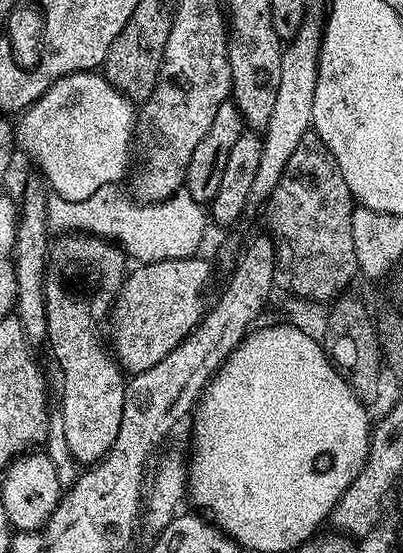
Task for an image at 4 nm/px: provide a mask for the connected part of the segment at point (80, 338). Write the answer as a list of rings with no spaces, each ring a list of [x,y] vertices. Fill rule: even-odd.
[[[73,231],[57,236],[48,250],[44,274],[48,324],[46,345],[47,348],[52,348],[52,353],[56,356],[61,371],[64,372],[64,402],[58,406],[58,412],[62,417],[63,430],[66,431],[70,455],[77,463],[83,461],[97,463],[103,460],[113,447],[118,436],[118,427],[121,426],[126,377],[106,344],[106,322],[116,303],[116,296],[120,294],[120,288],[124,285],[124,278],[129,272],[130,265],[124,250],[116,241],[107,237],[95,237],[92,233]]]

